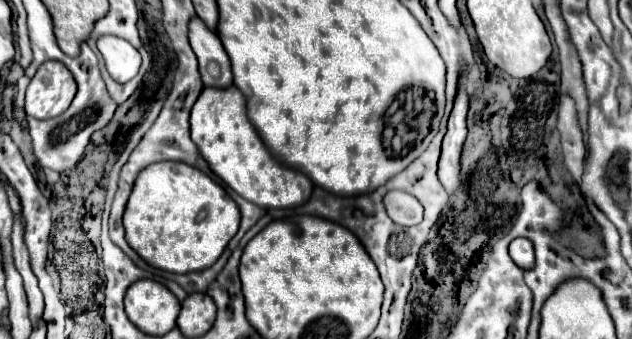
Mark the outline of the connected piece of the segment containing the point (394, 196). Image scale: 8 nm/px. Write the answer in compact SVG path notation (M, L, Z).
M389 190L385 194L383 202L385 202L387 214L391 216L391 220L401 226L413 226L423 220L423 206L419 204L419 200L415 196L407 194L407 192Z

